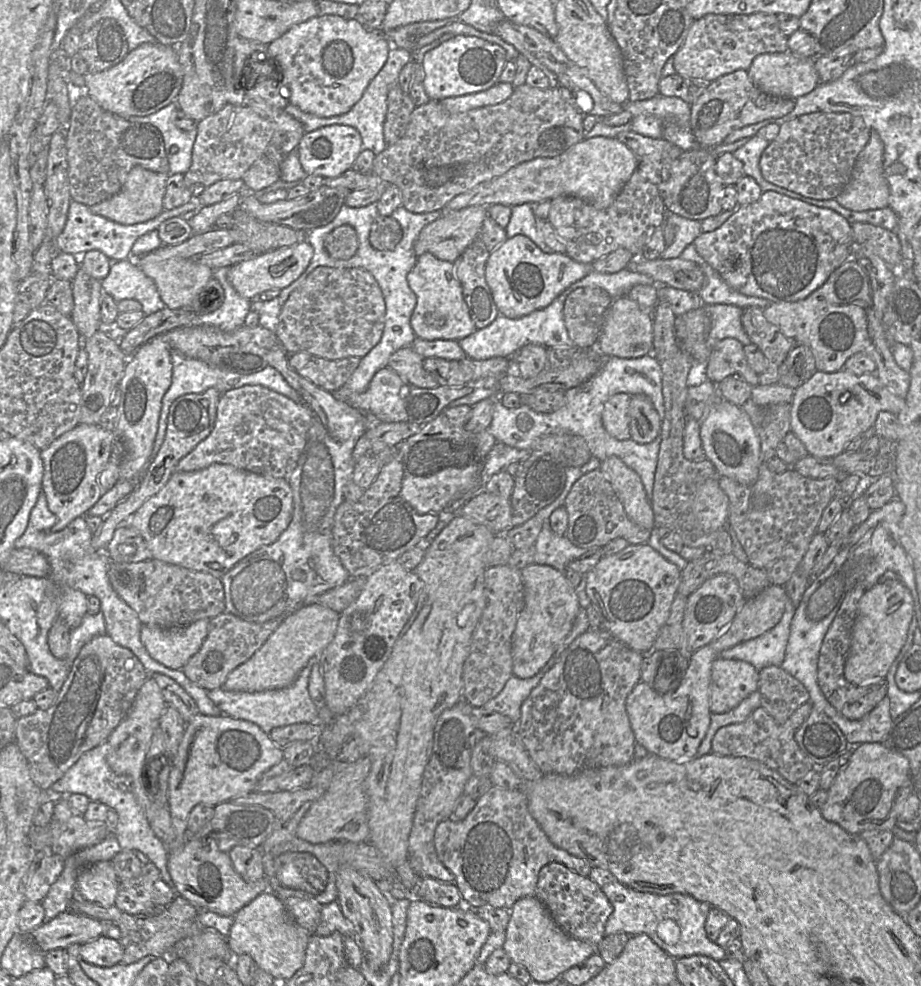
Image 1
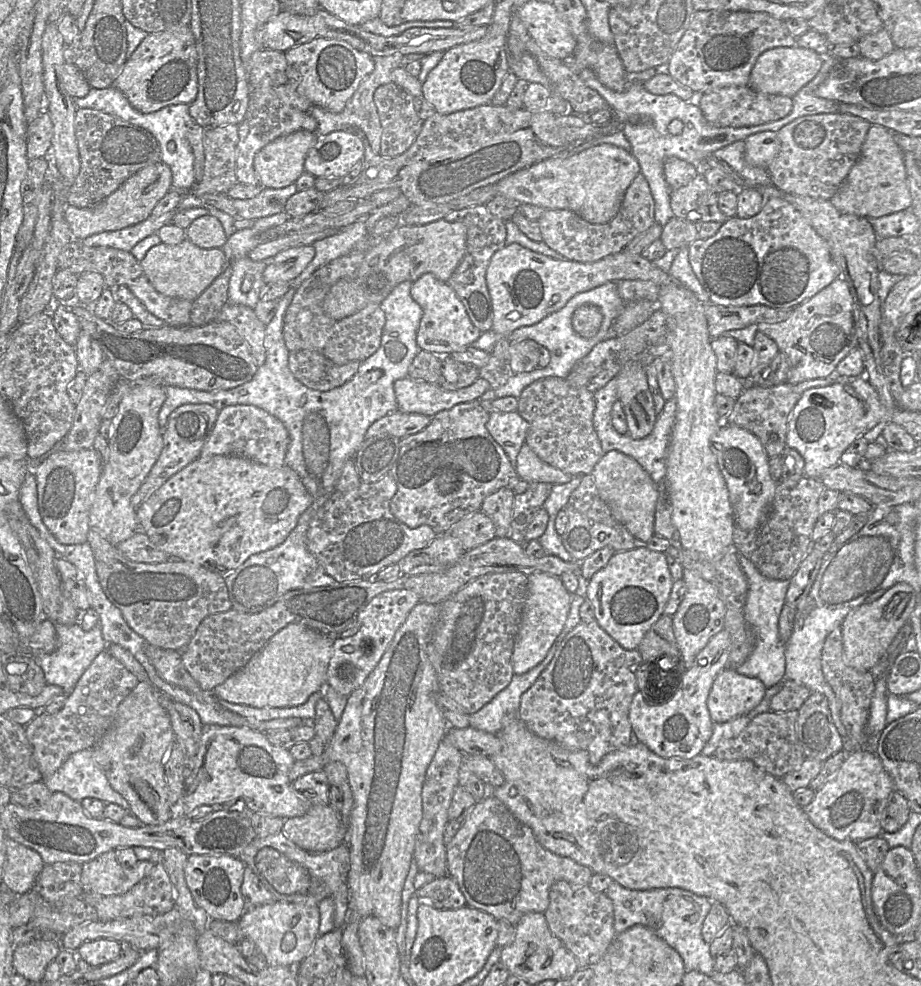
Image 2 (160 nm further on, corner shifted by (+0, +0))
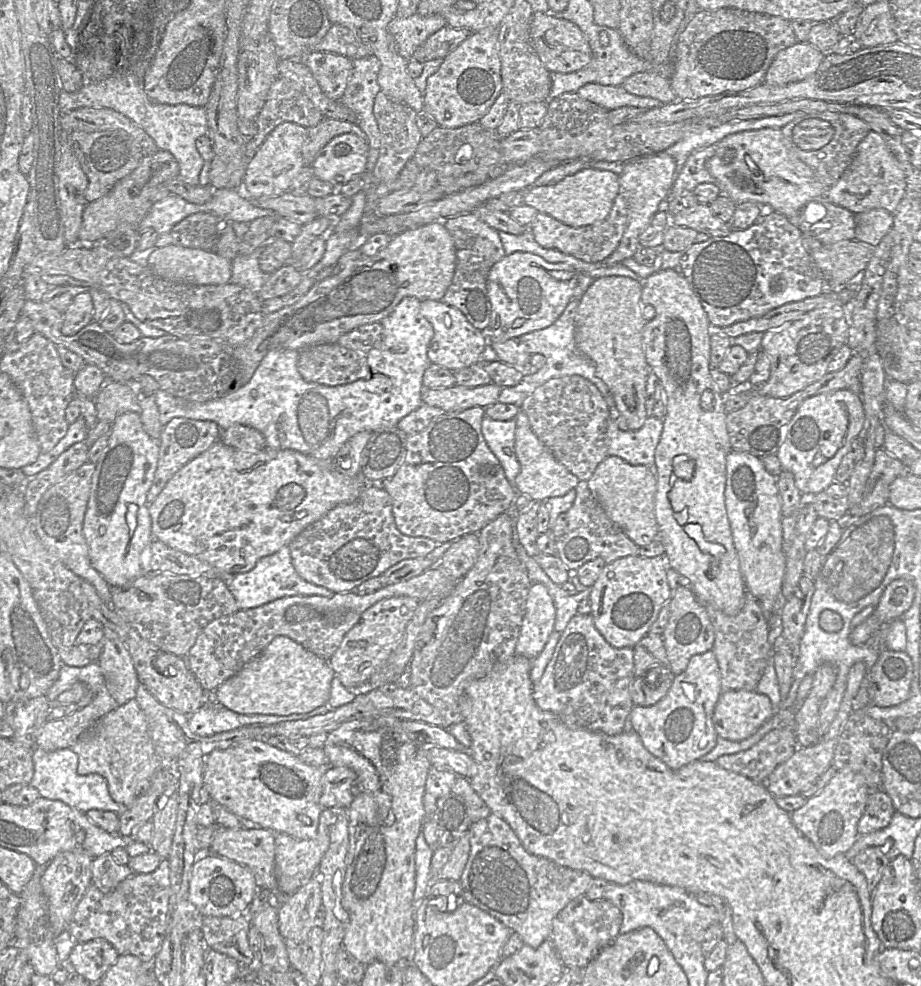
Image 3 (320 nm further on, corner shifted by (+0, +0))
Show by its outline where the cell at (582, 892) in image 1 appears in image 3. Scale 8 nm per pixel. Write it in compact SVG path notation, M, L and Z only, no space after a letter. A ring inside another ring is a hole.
M585 895L570 901L554 918L550 940L566 969L584 970L593 958L618 935L621 911L610 901L589 900Z

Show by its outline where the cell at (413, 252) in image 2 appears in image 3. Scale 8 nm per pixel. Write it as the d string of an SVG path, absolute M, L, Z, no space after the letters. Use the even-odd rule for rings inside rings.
M444 221L409 229L392 237L389 244L374 256L363 256L349 262L343 269L317 282L296 303L276 312L264 315L263 322L251 338L233 347L233 356L238 372L231 391L245 385L261 363L264 356L274 349L301 351L317 344L336 343L345 333L365 324L380 322L387 317L399 302L413 296L418 300L441 300L450 286L456 268L454 241Z

